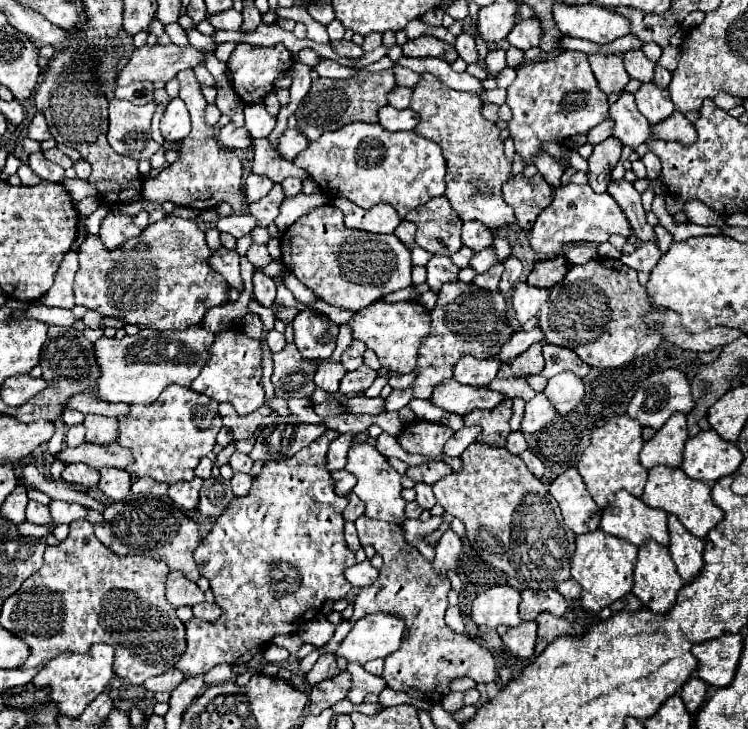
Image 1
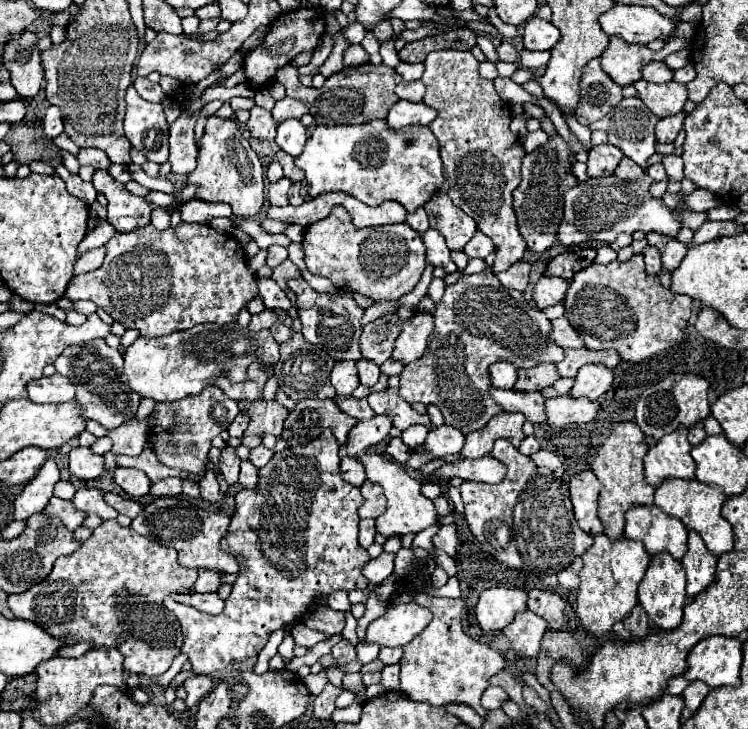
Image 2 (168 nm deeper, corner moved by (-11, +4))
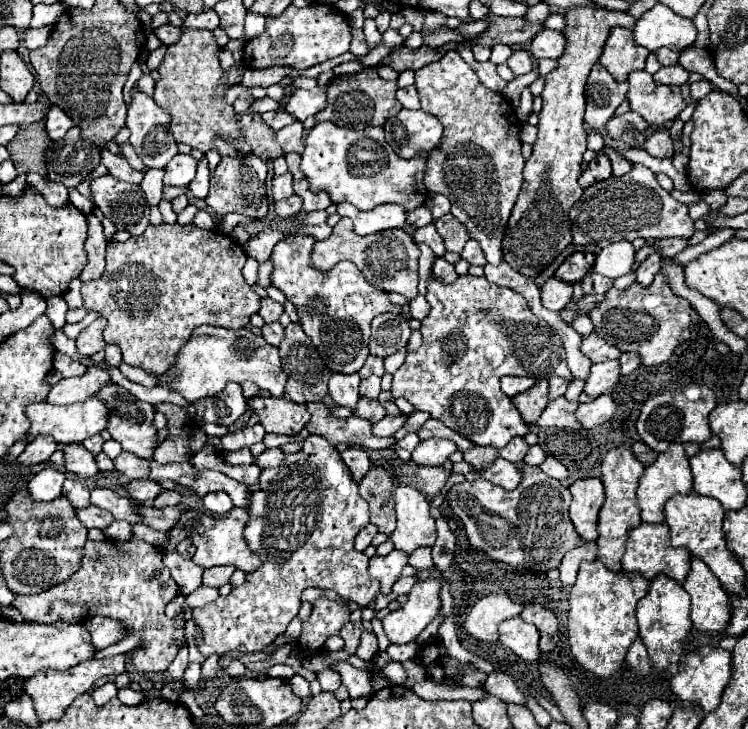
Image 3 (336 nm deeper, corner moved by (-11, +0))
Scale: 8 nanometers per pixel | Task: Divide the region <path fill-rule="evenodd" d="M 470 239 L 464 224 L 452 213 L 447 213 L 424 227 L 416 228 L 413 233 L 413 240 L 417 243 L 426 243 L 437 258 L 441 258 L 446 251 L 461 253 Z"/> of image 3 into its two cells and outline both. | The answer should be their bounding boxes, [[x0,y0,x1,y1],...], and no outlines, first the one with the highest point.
[[433,213,471,253],[413,222,447,258]]

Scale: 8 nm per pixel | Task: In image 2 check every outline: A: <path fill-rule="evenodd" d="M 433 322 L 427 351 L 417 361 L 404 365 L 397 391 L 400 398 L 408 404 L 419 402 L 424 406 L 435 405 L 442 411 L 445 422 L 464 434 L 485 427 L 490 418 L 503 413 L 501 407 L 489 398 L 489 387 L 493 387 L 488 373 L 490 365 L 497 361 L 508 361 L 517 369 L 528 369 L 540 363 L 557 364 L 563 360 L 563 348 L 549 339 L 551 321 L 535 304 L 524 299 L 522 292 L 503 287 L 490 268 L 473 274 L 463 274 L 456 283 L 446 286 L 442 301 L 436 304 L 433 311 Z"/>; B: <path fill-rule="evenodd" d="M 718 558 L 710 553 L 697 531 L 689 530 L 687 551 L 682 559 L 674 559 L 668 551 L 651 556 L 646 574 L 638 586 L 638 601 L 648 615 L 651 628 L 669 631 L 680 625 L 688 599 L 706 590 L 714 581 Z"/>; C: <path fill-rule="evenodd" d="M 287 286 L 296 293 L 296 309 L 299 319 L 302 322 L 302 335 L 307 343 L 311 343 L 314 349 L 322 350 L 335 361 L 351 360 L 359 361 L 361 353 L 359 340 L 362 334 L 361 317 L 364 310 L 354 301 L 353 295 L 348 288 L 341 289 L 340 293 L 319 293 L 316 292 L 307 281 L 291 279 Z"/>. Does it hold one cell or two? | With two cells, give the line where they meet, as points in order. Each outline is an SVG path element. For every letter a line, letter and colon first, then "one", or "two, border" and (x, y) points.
A: one
B: two, border (680, 560), (679, 563), (685, 572), (685, 593), (688, 598)
C: one

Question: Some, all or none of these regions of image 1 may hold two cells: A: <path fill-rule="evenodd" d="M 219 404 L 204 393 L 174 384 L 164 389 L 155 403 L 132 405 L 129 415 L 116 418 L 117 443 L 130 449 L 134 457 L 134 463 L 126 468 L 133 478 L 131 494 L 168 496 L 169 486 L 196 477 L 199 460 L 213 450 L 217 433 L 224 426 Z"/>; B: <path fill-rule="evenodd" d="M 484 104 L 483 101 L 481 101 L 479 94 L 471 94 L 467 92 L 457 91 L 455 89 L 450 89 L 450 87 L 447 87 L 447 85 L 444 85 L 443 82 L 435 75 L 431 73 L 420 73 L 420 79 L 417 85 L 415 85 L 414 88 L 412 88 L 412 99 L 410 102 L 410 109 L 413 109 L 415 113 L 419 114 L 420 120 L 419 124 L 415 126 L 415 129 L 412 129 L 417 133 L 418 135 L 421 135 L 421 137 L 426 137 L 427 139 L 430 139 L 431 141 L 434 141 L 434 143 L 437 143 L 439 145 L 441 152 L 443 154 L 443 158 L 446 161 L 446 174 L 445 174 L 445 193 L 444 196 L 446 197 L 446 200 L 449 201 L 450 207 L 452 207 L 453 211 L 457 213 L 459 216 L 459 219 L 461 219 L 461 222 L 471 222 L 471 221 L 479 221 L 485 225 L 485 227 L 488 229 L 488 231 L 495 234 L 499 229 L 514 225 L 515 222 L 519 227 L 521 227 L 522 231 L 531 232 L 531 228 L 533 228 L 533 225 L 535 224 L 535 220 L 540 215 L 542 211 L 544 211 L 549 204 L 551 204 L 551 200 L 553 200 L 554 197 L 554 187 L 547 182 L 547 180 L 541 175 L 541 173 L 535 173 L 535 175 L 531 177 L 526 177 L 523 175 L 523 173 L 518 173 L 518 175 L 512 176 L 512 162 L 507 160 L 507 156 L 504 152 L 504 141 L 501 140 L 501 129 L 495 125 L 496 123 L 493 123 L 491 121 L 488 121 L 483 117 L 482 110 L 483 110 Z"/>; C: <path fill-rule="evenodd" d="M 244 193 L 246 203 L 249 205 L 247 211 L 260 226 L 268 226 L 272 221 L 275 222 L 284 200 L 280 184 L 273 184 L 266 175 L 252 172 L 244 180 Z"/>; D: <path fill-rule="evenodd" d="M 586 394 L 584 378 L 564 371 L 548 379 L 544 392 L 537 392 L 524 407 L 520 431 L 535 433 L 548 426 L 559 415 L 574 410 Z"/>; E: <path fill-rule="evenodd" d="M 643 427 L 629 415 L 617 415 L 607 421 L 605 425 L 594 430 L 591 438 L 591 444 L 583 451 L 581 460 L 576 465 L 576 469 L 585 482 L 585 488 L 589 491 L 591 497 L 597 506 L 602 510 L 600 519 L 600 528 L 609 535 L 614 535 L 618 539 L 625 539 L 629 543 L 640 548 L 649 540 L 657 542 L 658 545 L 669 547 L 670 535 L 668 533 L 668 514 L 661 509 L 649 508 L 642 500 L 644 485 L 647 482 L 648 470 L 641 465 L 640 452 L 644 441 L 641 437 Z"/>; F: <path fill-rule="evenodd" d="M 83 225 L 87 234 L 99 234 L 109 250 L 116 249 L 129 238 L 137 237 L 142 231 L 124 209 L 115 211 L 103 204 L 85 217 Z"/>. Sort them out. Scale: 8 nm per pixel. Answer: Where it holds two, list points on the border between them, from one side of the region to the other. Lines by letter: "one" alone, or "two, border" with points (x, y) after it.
A: two, border (133, 479), (138, 476), (148, 475), (169, 485)
B: two, border (512, 176), (501, 185), (501, 198), (512, 209), (516, 221)
C: two, border (274, 184), (266, 194), (248, 204)
D: two, border (544, 392), (543, 394), (560, 414)
E: two, border (641, 498), (627, 490), (621, 489), (615, 494), (613, 501), (602, 510)
F: two, border (111, 209), (102, 218), (99, 233)

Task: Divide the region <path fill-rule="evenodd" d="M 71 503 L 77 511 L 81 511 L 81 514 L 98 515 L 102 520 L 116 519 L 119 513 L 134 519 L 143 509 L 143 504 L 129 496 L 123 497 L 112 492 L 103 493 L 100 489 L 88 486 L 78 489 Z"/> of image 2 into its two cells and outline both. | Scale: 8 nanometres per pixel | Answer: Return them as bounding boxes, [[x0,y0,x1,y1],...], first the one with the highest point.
[[71,486,119,520],[103,493,143,519]]

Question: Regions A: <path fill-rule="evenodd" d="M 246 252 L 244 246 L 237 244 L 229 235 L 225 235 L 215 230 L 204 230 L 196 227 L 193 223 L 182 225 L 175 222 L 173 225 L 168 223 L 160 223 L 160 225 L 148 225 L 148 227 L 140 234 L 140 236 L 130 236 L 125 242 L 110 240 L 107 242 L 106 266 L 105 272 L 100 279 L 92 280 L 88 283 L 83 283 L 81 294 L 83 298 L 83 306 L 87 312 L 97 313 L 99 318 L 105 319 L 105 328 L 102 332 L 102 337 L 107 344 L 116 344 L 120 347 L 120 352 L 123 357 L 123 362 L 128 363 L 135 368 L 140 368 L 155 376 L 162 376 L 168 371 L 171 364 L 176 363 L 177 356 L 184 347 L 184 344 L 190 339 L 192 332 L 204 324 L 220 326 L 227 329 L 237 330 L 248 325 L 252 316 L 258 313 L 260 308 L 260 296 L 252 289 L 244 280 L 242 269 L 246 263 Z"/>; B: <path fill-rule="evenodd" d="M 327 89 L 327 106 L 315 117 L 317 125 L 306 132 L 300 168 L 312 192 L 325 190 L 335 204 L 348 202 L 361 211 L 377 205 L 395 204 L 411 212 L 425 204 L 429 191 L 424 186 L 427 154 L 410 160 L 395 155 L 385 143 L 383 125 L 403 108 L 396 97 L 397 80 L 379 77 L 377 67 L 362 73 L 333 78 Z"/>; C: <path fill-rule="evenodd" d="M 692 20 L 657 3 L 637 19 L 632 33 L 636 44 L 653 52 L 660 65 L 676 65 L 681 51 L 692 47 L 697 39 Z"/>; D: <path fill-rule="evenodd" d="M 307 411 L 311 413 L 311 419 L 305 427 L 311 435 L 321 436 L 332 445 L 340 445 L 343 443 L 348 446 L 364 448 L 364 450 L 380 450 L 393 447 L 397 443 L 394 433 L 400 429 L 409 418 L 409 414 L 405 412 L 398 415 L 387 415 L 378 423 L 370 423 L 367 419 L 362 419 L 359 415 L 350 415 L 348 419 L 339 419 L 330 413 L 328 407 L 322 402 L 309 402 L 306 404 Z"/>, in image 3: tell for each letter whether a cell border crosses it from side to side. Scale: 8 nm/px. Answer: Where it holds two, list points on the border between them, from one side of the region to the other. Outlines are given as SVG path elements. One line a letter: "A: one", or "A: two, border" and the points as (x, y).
A: one
B: two, border (318, 122), (329, 120), (339, 126), (356, 129), (376, 125), (382, 126)
C: two, border (653, 52), (660, 47), (672, 48), (680, 52)
D: two, border (373, 423), (372, 430), (377, 435), (393, 436)

